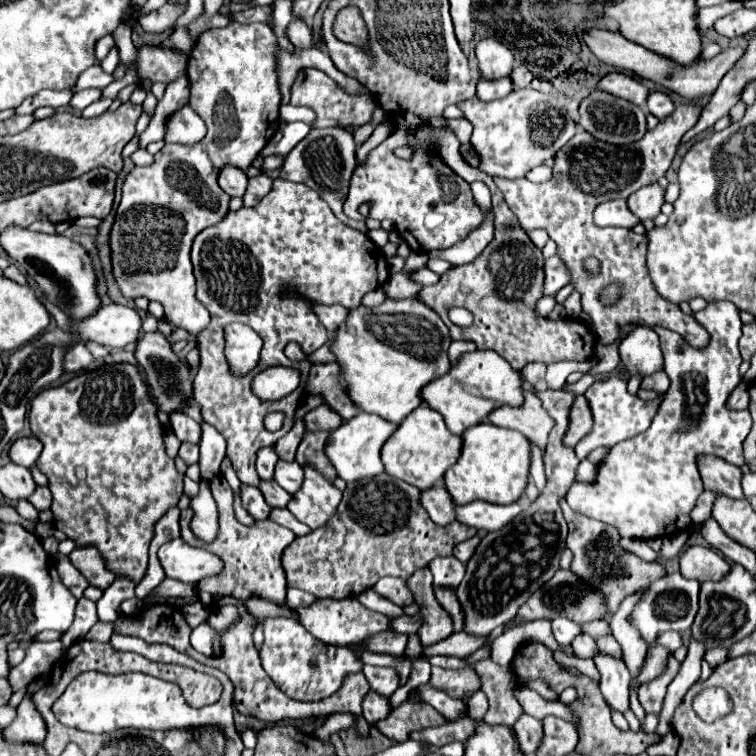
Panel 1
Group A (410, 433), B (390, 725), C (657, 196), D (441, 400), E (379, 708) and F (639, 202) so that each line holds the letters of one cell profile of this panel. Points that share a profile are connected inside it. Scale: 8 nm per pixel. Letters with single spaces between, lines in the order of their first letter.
A
B
C F
D
E

